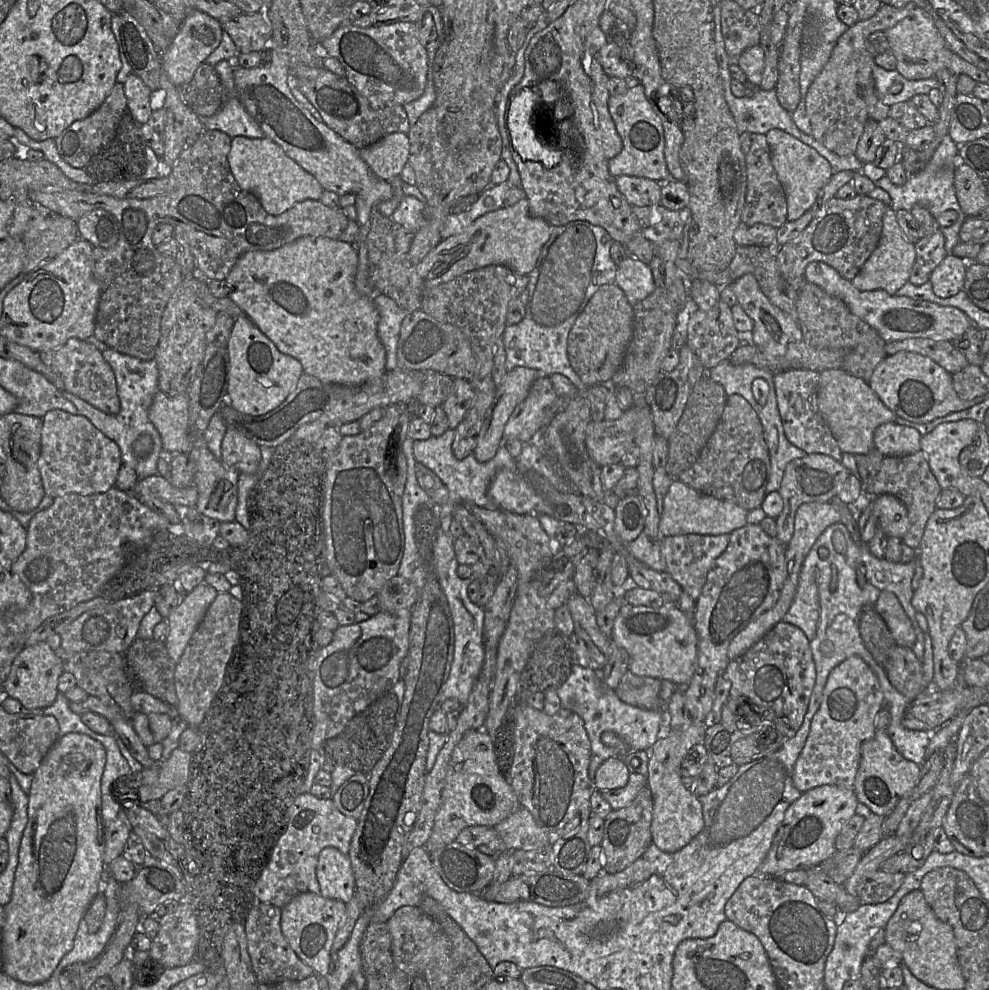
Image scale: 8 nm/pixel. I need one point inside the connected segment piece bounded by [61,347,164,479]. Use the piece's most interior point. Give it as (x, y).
(137, 381)

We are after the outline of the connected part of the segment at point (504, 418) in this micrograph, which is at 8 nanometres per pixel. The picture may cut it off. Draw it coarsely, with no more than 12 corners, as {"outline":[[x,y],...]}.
{"outline":[[516,367],[504,376],[485,414],[473,455],[492,459],[504,428],[529,394],[539,370]]}

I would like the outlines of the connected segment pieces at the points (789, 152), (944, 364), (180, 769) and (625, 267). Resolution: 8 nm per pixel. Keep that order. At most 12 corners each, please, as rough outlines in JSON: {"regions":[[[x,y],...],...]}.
{"regions":[[[780,129],[766,133],[787,221],[812,209],[833,171]],[[913,338],[886,343],[887,355],[921,354],[950,374],[969,364],[946,340]],[[180,748],[160,764],[158,779],[137,791],[143,802],[186,786],[193,754]],[[628,253],[615,284],[632,307],[656,288],[650,266]]]}

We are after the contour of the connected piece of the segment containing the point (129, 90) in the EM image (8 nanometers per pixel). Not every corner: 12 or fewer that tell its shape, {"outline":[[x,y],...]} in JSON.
{"outline":[[136,75],[124,82],[127,111],[140,124],[151,114],[151,89]]}

